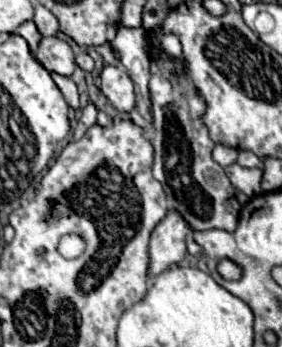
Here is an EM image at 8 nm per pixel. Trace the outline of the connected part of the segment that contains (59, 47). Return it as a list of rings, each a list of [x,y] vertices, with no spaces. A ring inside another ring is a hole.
[[[44,37],[36,51],[36,59],[54,73],[70,77],[76,69],[72,47],[60,37]]]

